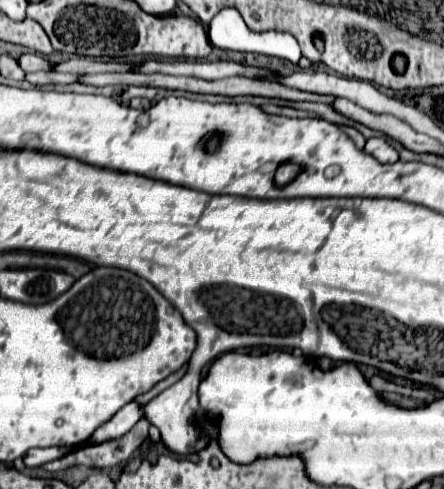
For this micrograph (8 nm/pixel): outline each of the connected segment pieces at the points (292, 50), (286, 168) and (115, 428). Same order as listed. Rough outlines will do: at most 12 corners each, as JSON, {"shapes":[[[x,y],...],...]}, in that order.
{"shapes":[[[234,8],[208,24],[222,50],[256,52],[298,64],[298,40],[288,32],[252,32]],[[282,164],[276,170],[276,184],[284,186],[300,172],[300,166]],[[126,404],[90,437],[92,444],[124,436],[144,412]]]}

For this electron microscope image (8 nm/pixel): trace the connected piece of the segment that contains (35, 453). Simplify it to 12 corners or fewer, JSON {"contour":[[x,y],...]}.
{"contour":[[32,448],[24,464],[33,468],[60,458],[60,448]]}

